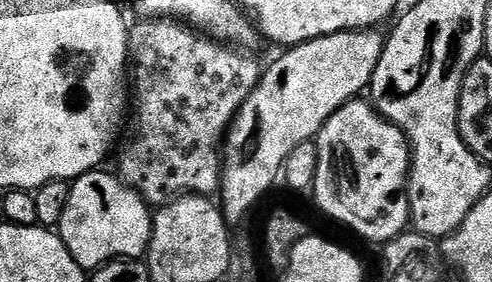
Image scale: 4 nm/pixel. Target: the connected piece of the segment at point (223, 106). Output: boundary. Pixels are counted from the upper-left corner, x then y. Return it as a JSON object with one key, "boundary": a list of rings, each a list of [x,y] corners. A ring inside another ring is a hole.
{"boundary":[[[157,19],[154,21],[137,20],[131,26],[128,34],[128,60],[130,62],[130,77],[134,82],[134,113],[140,120],[140,126],[136,129],[136,134],[132,137],[132,142],[124,149],[124,154],[120,157],[120,169],[118,176],[124,184],[130,186],[132,190],[144,198],[149,207],[159,207],[167,205],[168,202],[176,200],[178,197],[189,195],[199,195],[211,198],[220,192],[220,179],[224,175],[222,164],[222,146],[226,140],[228,127],[232,120],[236,118],[236,113],[249,95],[254,91],[254,87],[260,81],[262,65],[259,65],[248,51],[241,51],[236,47],[229,47],[221,42],[213,41],[211,37],[189,27],[187,24],[171,19]]]}

